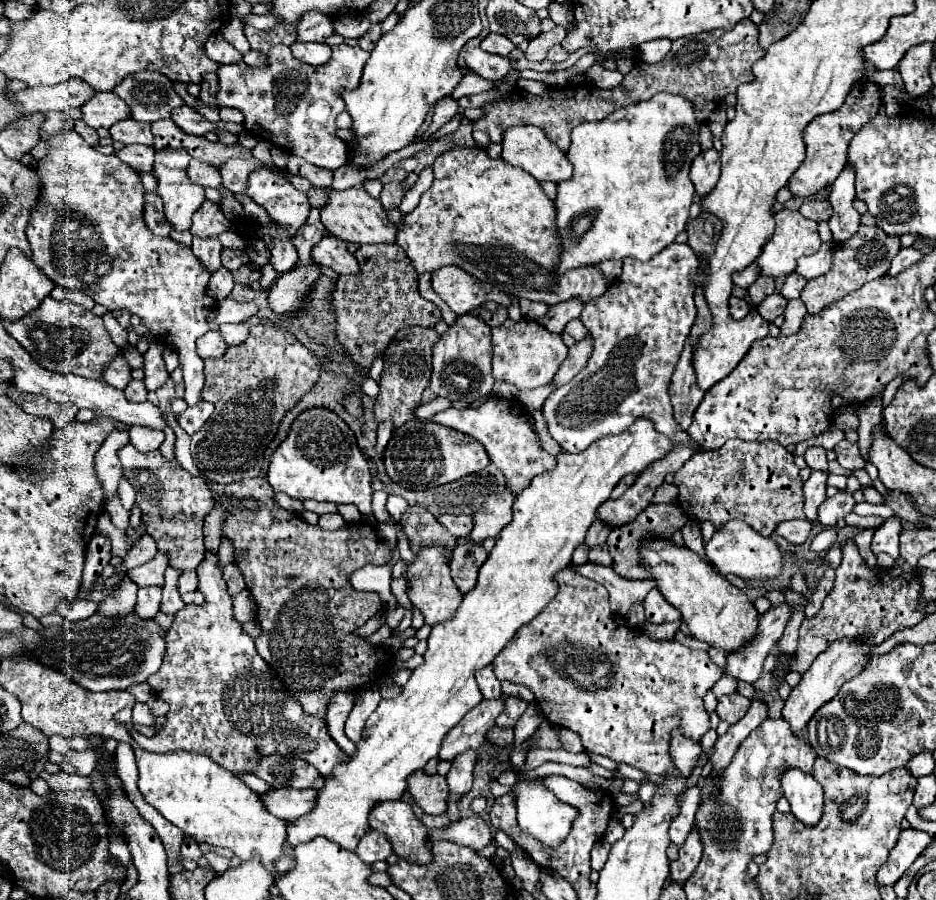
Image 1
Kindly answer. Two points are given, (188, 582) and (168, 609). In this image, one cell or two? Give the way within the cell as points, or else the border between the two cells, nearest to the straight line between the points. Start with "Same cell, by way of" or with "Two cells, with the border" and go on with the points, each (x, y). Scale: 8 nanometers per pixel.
Two cells, with the border (182, 572), (180, 578), (178, 578), (177, 581), (177, 591), (179, 591), (179, 593), (182, 596)

